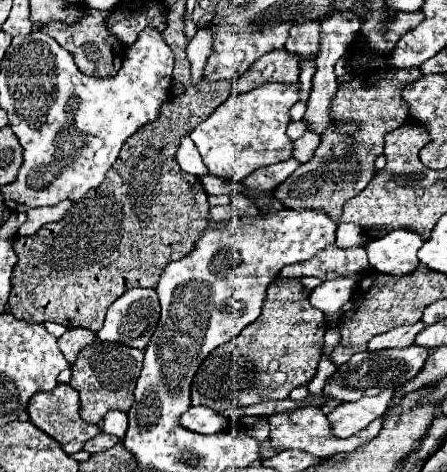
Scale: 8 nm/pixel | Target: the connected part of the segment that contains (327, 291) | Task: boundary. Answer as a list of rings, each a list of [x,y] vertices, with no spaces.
[[[333,279],[315,287],[309,301],[315,309],[323,311],[327,317],[337,321],[341,317],[341,307],[351,299],[355,283],[351,279]]]

